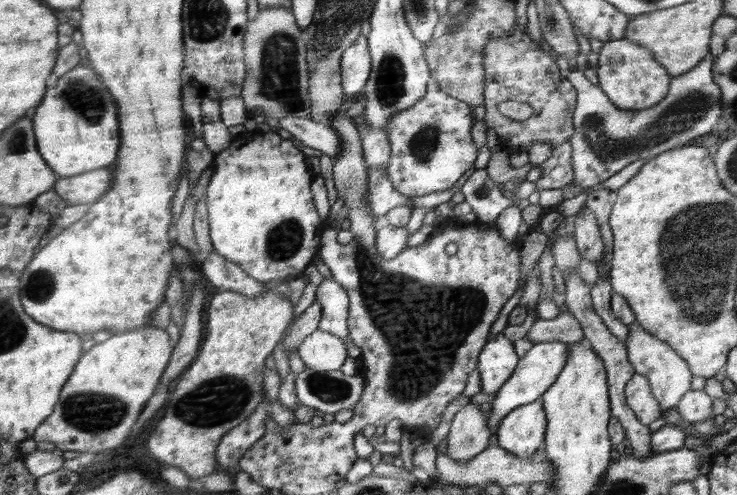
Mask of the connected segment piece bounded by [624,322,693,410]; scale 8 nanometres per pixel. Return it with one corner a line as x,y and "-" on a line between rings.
636,322
627,325
627,327
630,332
624,343
630,364
636,373
646,375
650,380
651,390
658,399
662,410
675,408
690,390
690,382
693,377
686,359
674,350
670,344
656,338
655,335
644,330

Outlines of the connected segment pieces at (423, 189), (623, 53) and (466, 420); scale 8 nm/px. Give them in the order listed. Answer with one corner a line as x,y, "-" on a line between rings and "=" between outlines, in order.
432,77
428,94
416,104
396,113
388,124
391,157
387,175
398,192
406,196
424,196
448,190
460,176
472,168
476,160
476,146
470,136
472,112
463,100
449,95
=
622,37
620,40
604,43
598,57
598,85
616,107
622,110
646,110
659,104
667,96
672,81
671,75
646,46
640,46
=
467,403
456,412
447,438
448,456
467,463
489,446
491,432
479,404

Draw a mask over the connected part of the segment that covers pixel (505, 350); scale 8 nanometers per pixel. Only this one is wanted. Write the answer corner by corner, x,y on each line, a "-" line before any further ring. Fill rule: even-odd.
502,332
492,335
487,346
484,346
479,354
478,372
482,381
481,392
498,393
511,377
512,368
518,368
519,361
514,342
506,338

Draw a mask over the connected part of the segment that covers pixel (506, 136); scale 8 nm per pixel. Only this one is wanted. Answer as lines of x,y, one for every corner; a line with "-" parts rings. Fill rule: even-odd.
516,26
516,30
508,32
508,36
492,39
484,45
484,57
485,127
496,132
502,150
509,154
527,152
535,142
551,142
556,147
572,138
575,133
574,112
578,104
578,91
574,88
570,90
570,82
558,72
552,54
544,52
526,34
526,29
-
504,101
529,104
532,108
531,117
523,122
511,121
498,110
499,104

